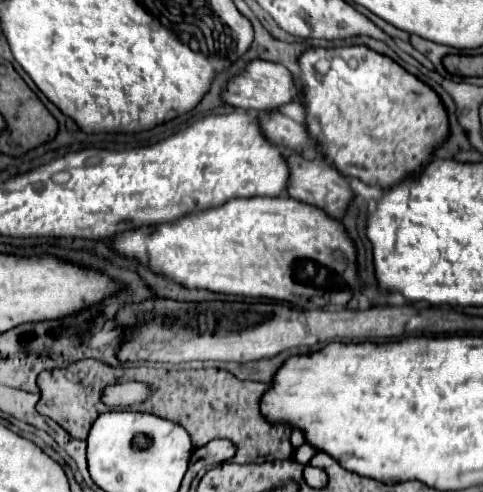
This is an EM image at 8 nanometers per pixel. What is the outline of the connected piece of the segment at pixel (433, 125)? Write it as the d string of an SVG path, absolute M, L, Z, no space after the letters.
M362 45L334 49L318 47L308 49L300 57L300 67L308 133L324 147L324 155L346 177L356 177L366 185L388 189L388 185L396 185L400 177L412 177L412 173L420 173L420 169L424 169L424 165L428 165L432 159L434 151L450 135L448 113L438 93L386 55Z

